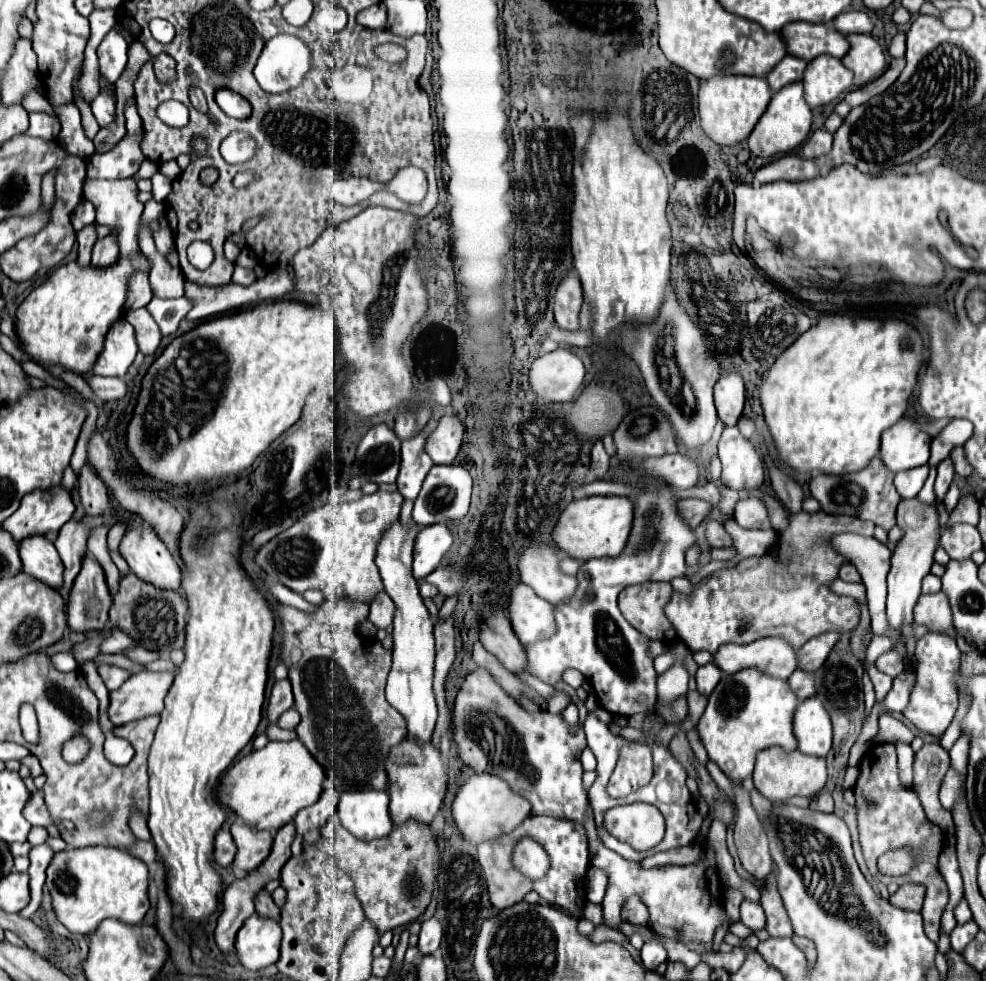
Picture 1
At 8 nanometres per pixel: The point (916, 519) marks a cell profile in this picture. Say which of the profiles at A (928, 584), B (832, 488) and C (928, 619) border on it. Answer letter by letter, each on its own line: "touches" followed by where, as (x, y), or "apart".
A: touches (921, 582)
B: touches (896, 511)
C: touches (914, 607)

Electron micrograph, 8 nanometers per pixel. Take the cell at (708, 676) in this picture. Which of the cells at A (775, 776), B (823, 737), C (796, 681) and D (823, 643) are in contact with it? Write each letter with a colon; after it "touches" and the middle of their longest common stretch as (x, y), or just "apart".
A: apart
B: apart
C: apart
D: apart

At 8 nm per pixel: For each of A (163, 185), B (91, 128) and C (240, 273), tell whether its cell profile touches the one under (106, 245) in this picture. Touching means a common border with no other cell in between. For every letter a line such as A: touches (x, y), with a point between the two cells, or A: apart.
A: apart
B: apart
C: apart

